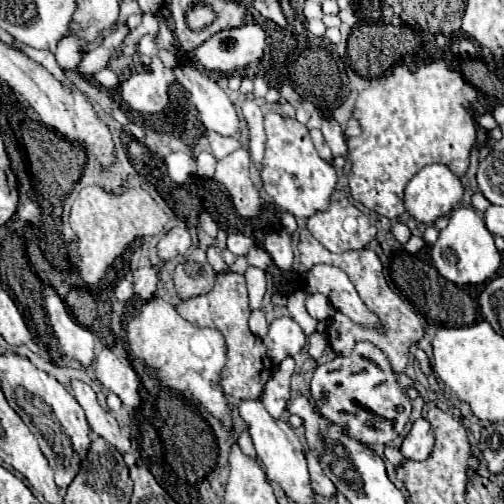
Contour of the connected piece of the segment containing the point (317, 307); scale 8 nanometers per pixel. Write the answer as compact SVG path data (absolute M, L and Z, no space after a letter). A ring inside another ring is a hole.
M311 294L307 300L307 312L317 320L329 320L335 314L335 308L329 304L329 300L321 294Z

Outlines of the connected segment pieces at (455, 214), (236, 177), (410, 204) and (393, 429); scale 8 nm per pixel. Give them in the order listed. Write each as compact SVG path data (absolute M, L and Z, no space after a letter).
M457 208L451 212L449 224L439 232L437 242L431 246L431 258L437 272L453 284L481 284L491 278L499 264L501 256L495 248L491 232L485 228L483 218L473 208Z
M239 148L233 154L219 160L217 170L213 174L213 180L223 184L231 194L233 208L241 218L255 218L265 206L263 196L249 178L249 166L249 152L245 148Z
M445 164L423 166L405 188L407 212L425 224L447 216L463 198L463 184Z
M359 342L349 356L319 364L311 380L311 398L325 418L345 424L357 440L369 446L395 440L411 416L411 400L397 384L387 356L369 342Z

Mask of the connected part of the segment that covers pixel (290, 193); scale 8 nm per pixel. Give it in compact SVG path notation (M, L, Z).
M269 112L265 114L265 132L267 132L267 148L259 172L263 190L273 198L277 206L291 212L293 216L309 218L315 212L327 210L329 198L337 184L337 174L331 164L319 158L305 124L297 122L295 118Z

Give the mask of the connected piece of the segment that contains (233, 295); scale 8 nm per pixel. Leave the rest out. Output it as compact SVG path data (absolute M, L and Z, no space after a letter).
M223 272L215 276L215 286L209 294L201 294L197 298L189 298L177 304L179 314L197 326L207 326L207 328L217 328L223 332L227 340L227 364L221 374L221 386L227 396L235 396L241 400L247 398L261 398L265 390L265 382L273 374L273 364L265 354L265 344L261 338L257 338L249 330L249 298L247 298L247 288L245 288L245 276L235 274L235 272Z

